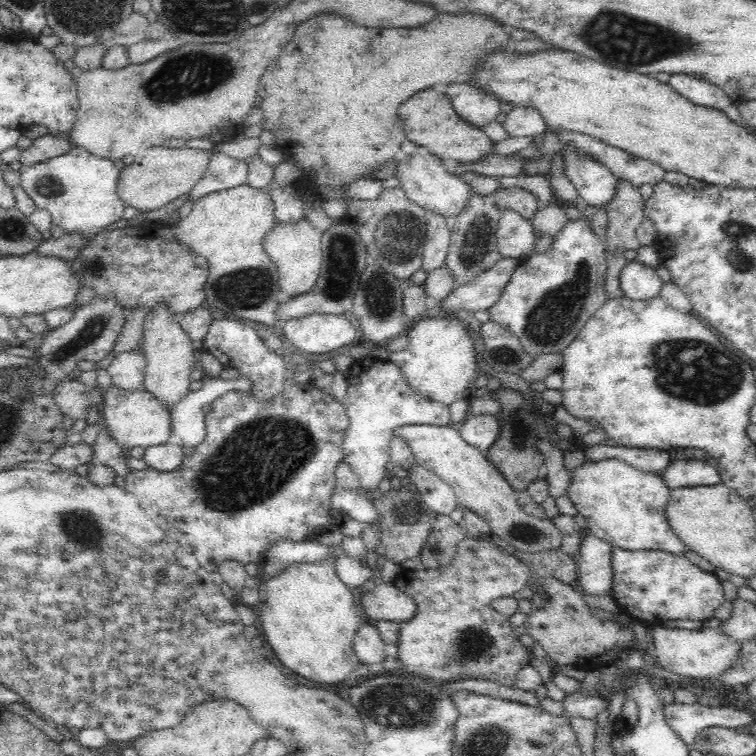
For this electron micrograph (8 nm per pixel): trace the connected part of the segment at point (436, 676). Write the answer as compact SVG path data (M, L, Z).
M469 537L458 545L454 562L438 570L407 569L403 567L394 578L396 588L405 592L416 604L414 618L399 623L398 664L405 675L434 680L462 680L467 678L491 680L502 686L515 686L521 668L530 664L518 636L510 627L509 618L493 608L493 600L520 592L529 579L534 578L530 568L513 554L500 548L493 538Z

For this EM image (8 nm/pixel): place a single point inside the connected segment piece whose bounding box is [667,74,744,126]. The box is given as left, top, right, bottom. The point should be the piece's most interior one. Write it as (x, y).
(699, 91)

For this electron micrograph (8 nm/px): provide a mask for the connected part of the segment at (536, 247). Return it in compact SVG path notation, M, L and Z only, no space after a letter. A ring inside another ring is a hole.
M513 210L501 213L496 236L502 257L516 257L520 261L536 251L545 251L553 241L553 236L535 238L531 219L522 218Z

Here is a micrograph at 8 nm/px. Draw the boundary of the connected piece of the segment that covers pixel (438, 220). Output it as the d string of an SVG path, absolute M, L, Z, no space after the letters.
M424 210L424 213L427 218L427 230L423 241L423 253L420 256L421 269L429 273L445 263L450 244L451 223L432 210Z

